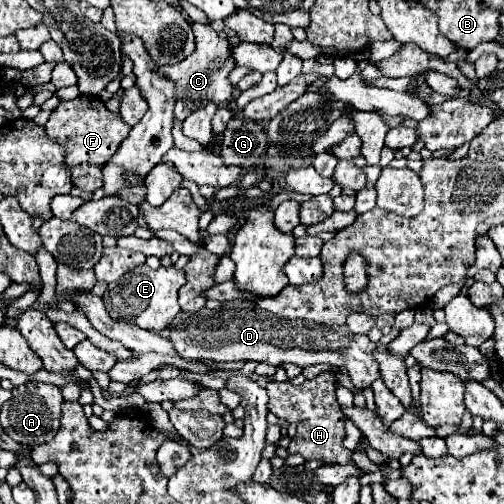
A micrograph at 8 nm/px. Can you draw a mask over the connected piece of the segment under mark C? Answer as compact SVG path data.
M193 23L193 35L195 35L195 51L175 65L159 67L159 71L165 77L171 77L177 83L177 103L175 103L175 119L183 121L191 111L199 109L207 103L223 103L231 97L233 85L229 81L229 73L237 67L231 59L231 43L227 39L217 37L217 33L211 29L211 25L205 23Z

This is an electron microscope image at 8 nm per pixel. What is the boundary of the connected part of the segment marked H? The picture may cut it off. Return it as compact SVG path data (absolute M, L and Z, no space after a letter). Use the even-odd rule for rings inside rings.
M321 373L315 379L307 379L303 385L289 383L267 383L269 411L281 421L297 423L297 435L291 439L289 453L299 453L301 457L321 459L325 463L351 463L351 451L343 447L345 439L345 419L335 399L335 375Z

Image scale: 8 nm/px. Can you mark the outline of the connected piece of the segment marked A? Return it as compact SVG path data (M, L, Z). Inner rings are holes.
M23 383L19 387L13 387L11 393L13 393L13 397L1 409L1 425L3 425L5 433L13 441L31 445L31 447L47 443L59 429L61 403L63 403L63 395L59 391L59 387L47 385L47 383Z

